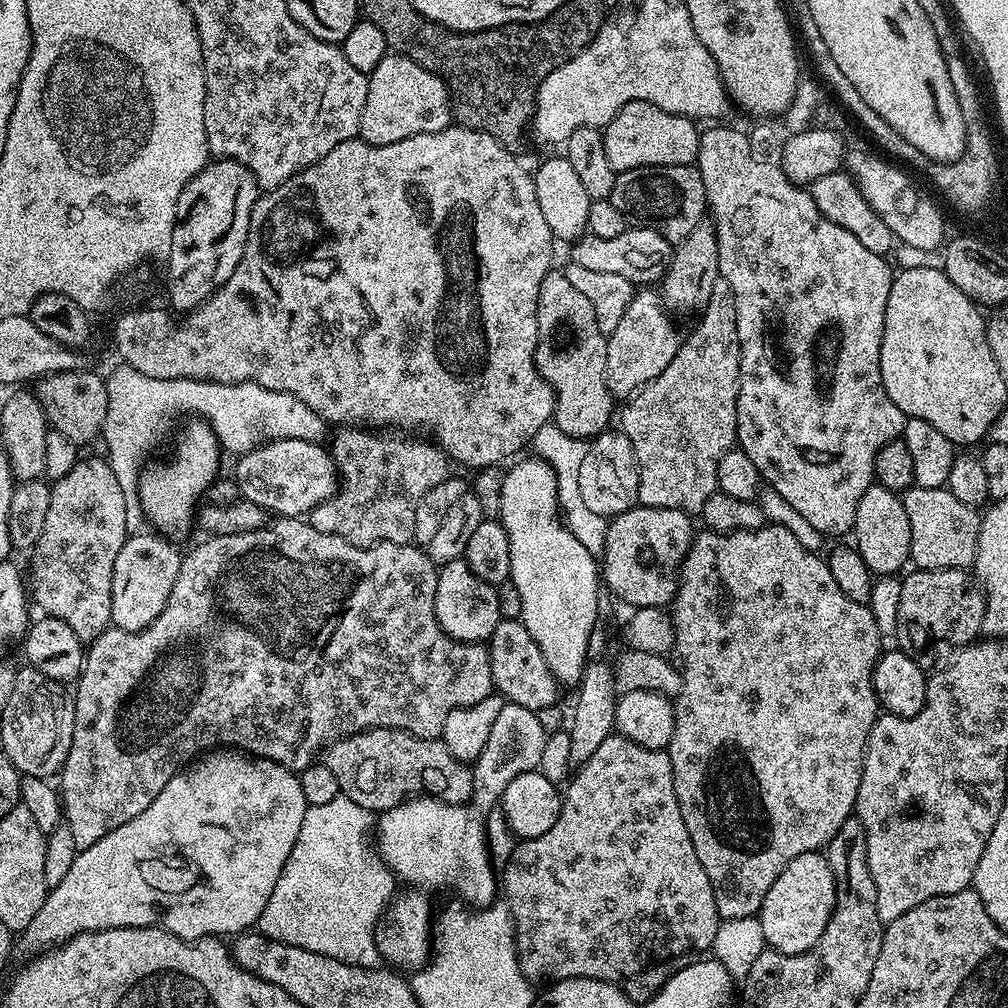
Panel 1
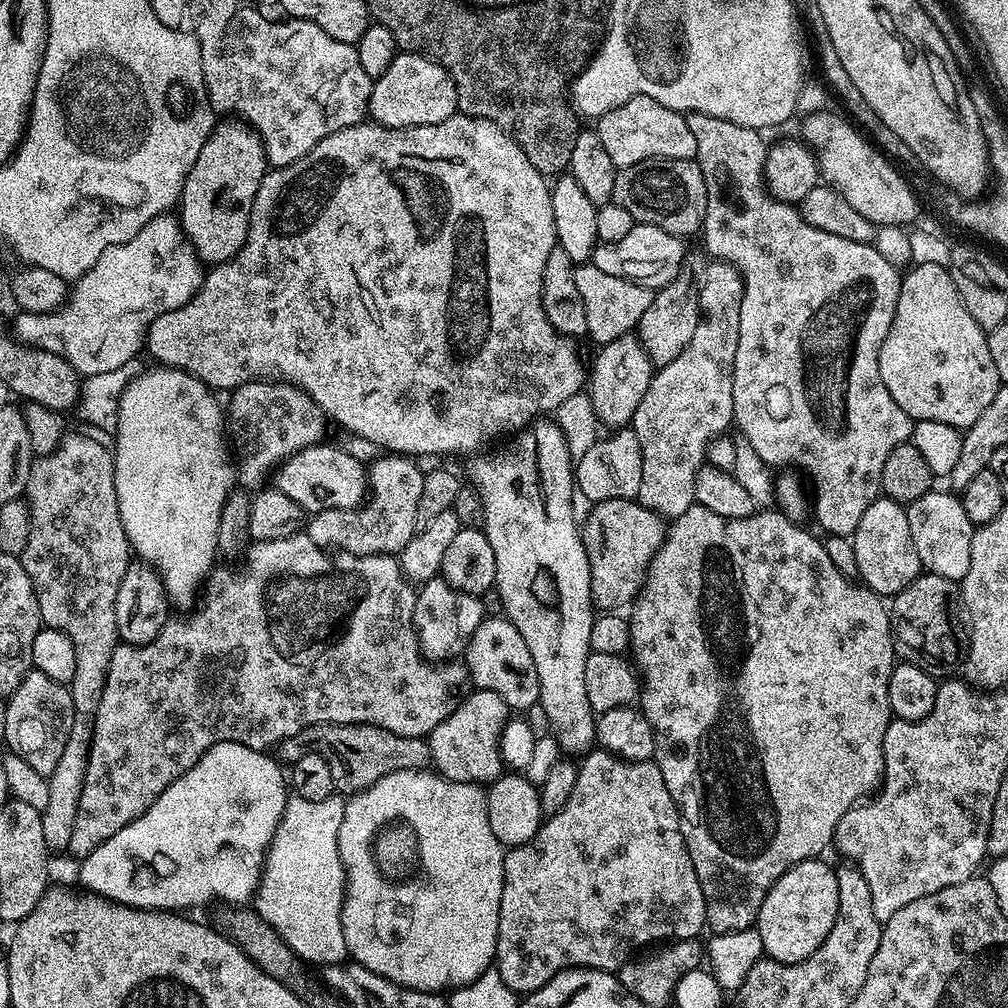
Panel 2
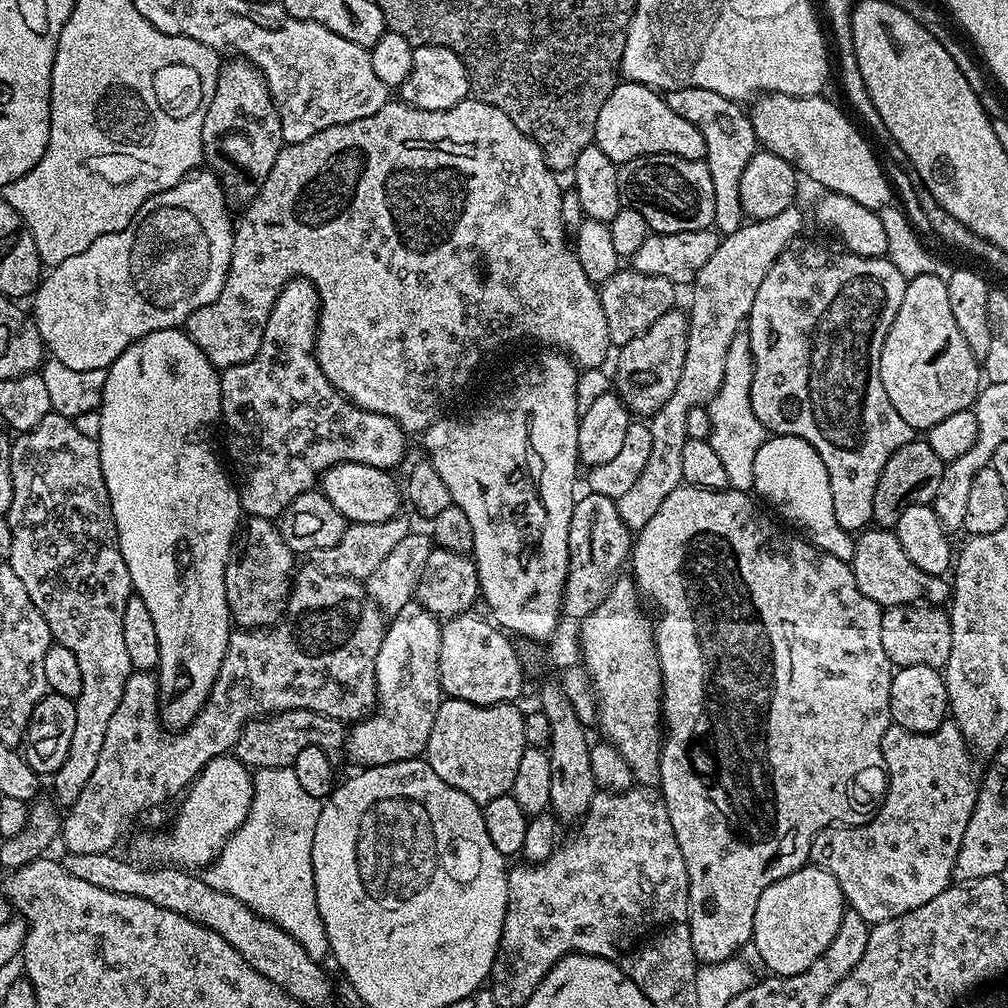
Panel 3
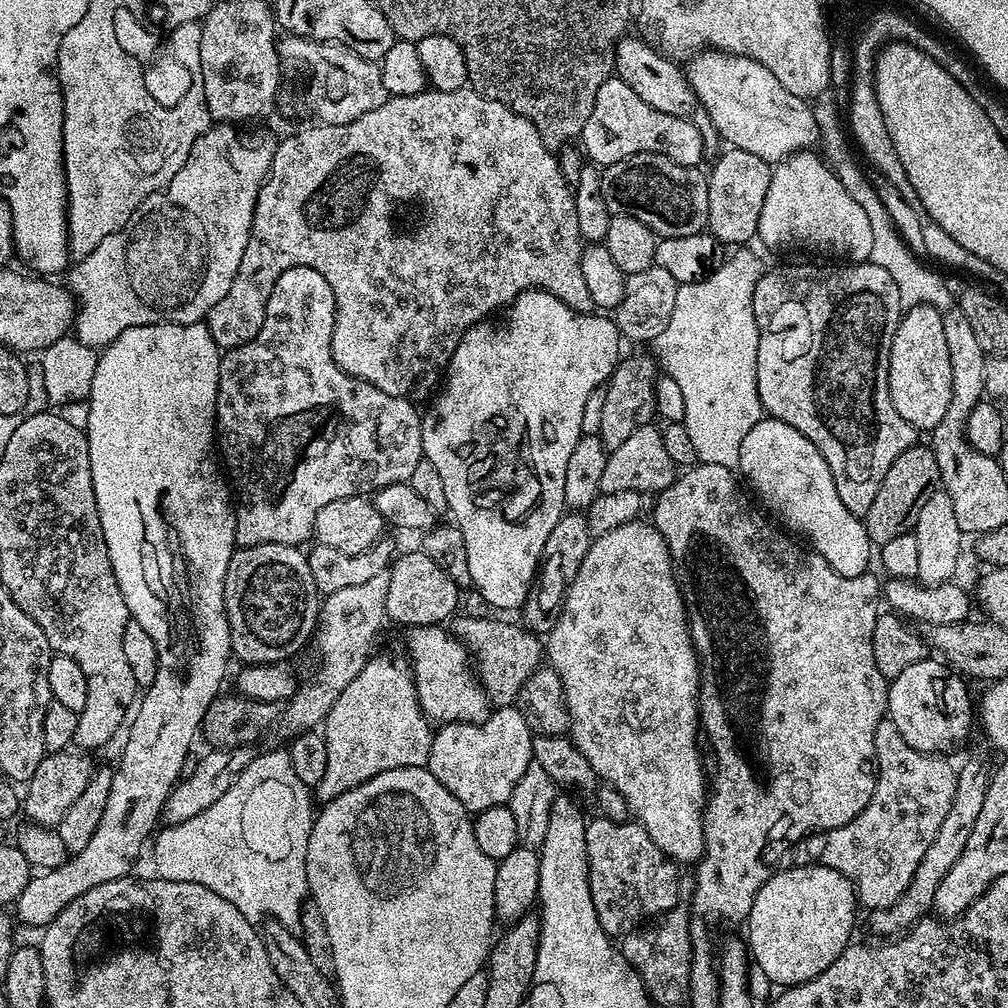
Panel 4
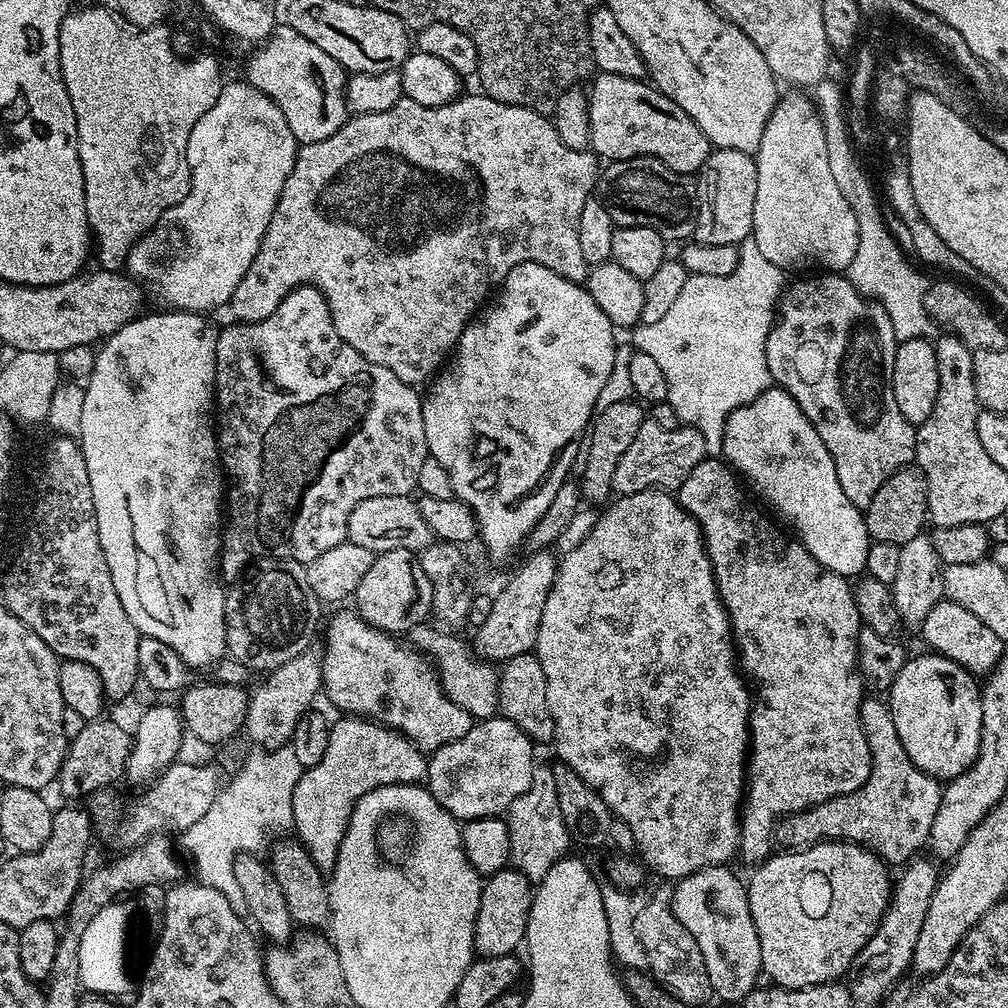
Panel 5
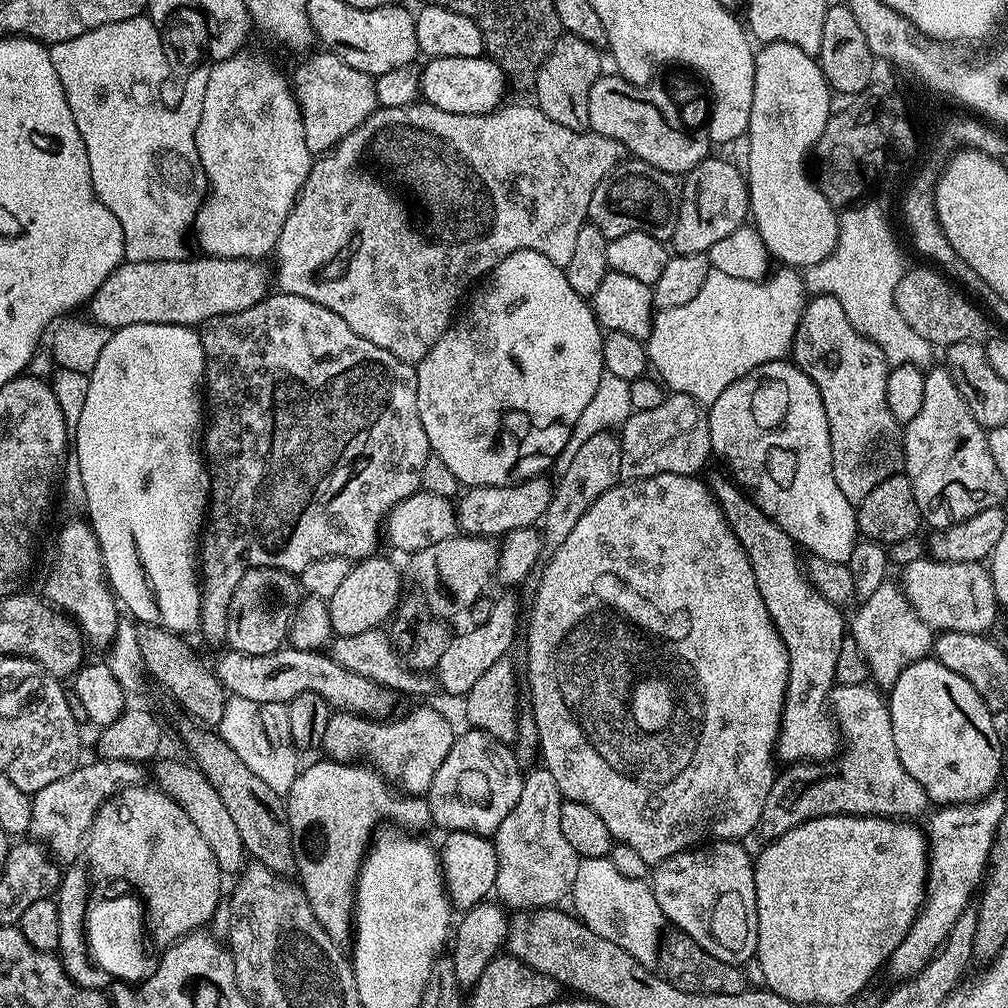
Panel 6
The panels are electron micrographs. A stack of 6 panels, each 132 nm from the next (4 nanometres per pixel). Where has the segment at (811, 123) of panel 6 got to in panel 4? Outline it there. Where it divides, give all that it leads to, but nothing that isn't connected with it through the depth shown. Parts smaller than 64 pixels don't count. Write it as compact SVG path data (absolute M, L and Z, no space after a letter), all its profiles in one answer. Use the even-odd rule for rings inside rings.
M801 150L797 152L792 157L789 157L787 162L782 162L778 164L772 171L772 176L768 188L768 192L765 198L765 204L762 206L760 212L760 218L758 222L757 239L768 248L772 250L804 250L812 254L820 254L822 256L832 256L828 258L835 258L838 260L843 260L849 263L865 263L869 261L872 252L872 229L865 215L865 211L857 204L847 190L844 189L844 185L840 183L840 180L836 177L833 171L830 169L828 164L817 154L810 150Z

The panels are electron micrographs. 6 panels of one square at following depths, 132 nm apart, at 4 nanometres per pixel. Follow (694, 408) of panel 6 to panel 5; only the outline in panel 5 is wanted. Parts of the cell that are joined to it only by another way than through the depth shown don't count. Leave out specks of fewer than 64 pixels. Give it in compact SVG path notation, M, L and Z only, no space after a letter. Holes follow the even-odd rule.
M645 419L638 428L637 437L630 442L629 449L622 454L614 470L612 491L617 495L629 496L644 489L659 488L661 491L679 491L686 475L694 470L698 462L707 455L703 436L694 428L679 426L673 431L660 428L658 423Z

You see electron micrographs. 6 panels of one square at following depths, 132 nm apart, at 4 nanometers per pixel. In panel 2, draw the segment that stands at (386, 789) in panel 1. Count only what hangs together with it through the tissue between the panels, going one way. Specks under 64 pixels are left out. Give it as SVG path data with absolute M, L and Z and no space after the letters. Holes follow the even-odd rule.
M315 724L283 741L283 748L285 761L288 762L302 758L302 754L325 753L337 789L348 794L369 788L378 778L391 772L424 768L430 760L427 739L418 736L399 736L373 724Z

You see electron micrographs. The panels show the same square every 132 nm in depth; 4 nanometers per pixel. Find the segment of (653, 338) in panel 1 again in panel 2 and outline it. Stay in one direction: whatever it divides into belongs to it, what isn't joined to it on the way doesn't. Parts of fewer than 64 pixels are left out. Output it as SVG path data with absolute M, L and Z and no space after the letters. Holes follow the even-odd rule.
M632 334L603 345L597 352L600 353L596 361L590 364L590 395L596 419L608 430L631 425L634 410L638 410L638 402L642 402L642 394L646 394L654 375L652 360L644 352L639 339Z

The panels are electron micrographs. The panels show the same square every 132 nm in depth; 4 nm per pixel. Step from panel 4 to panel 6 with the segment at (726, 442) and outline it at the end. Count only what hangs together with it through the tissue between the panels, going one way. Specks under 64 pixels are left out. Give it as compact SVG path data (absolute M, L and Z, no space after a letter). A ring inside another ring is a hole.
M782 266L764 280L733 278L709 267L698 295L683 306L659 309L646 341L647 359L660 374L659 379L673 392L694 397L703 404L716 401L726 387L766 362L783 360L792 351L794 334L804 313L808 292L803 275L793 267Z

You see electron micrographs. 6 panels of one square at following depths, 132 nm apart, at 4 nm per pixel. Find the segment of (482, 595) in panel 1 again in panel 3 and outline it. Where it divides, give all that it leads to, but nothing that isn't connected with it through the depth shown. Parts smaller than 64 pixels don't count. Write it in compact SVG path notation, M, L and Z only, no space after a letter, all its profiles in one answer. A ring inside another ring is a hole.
M420 603L402 606L387 621L382 646L376 659L376 707L363 719L355 721L346 732L346 753L364 768L414 760L428 751L434 720L438 718L440 701L445 699L440 687L440 647L442 646L441 621Z

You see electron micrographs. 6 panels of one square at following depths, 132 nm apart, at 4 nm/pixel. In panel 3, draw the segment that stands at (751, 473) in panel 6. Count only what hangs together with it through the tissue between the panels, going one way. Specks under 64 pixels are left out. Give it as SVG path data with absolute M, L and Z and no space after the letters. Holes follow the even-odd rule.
M769 435L754 458L752 486L755 495L761 501L764 499L782 519L789 520L796 528L805 528L809 532L809 534L807 533L809 537L816 536L812 538L814 538L817 548L833 554L841 551L839 548L842 531L839 523L835 520L834 505L831 502L830 478L827 476L827 468L822 462L822 458L819 457L819 452L814 446L801 437Z

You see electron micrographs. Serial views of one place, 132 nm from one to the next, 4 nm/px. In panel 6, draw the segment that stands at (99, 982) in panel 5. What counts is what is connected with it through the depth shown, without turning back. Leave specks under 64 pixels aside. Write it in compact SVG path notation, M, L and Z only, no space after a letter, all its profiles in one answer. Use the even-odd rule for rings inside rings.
M128 894L108 896L89 905L85 920L86 940L93 963L117 981L126 980L136 984L147 977L150 963L148 964L144 948L146 928L143 903L135 895Z

